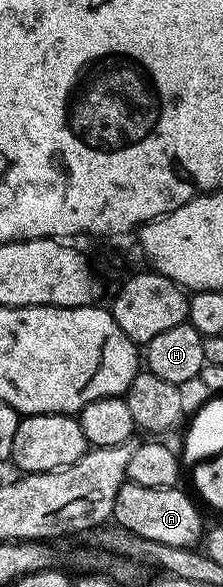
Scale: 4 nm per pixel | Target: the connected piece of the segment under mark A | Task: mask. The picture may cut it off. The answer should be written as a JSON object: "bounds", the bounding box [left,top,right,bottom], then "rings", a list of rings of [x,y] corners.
{"bounds":[113,482,204,548],"rings":[[[129,482],[122,484],[120,494],[116,494],[113,523],[117,527],[127,528],[140,538],[148,538],[148,542],[164,542],[168,546],[181,548],[195,547],[204,536],[202,516],[198,513],[197,506],[190,501],[191,493],[181,492],[180,489],[178,486],[161,488]]]}

